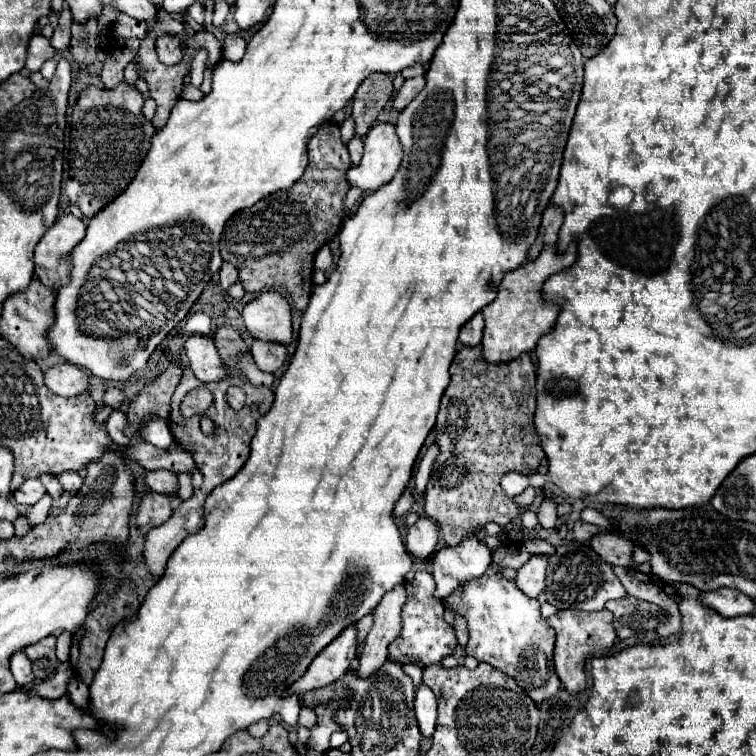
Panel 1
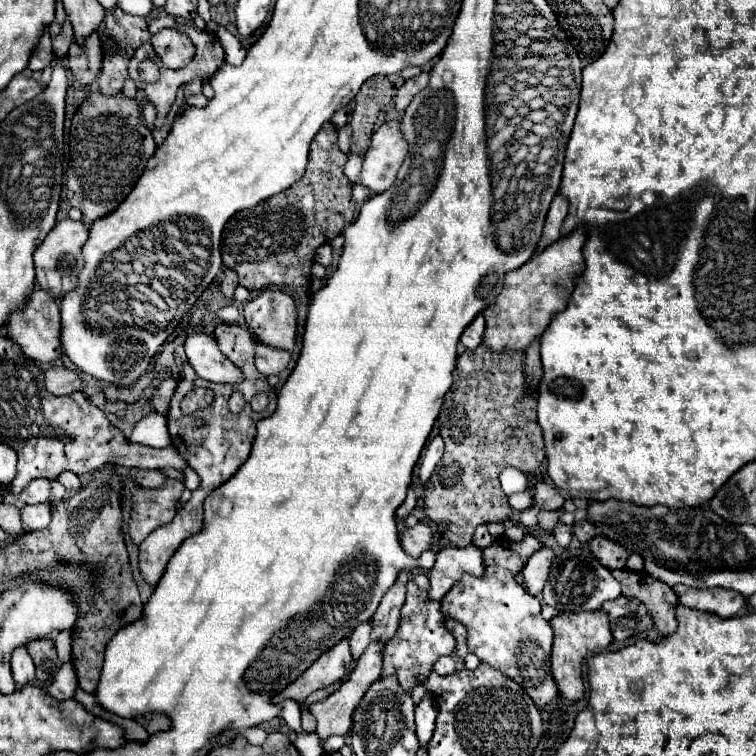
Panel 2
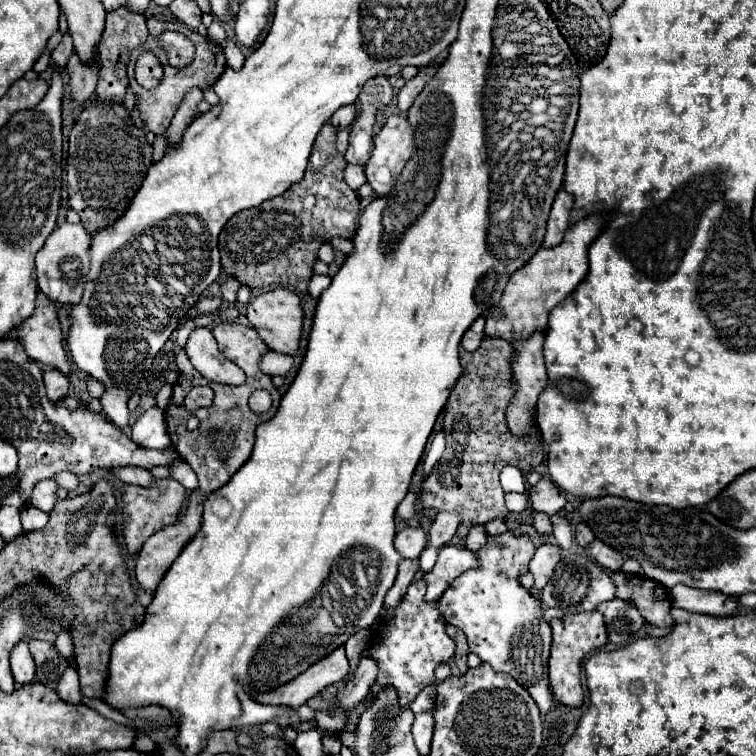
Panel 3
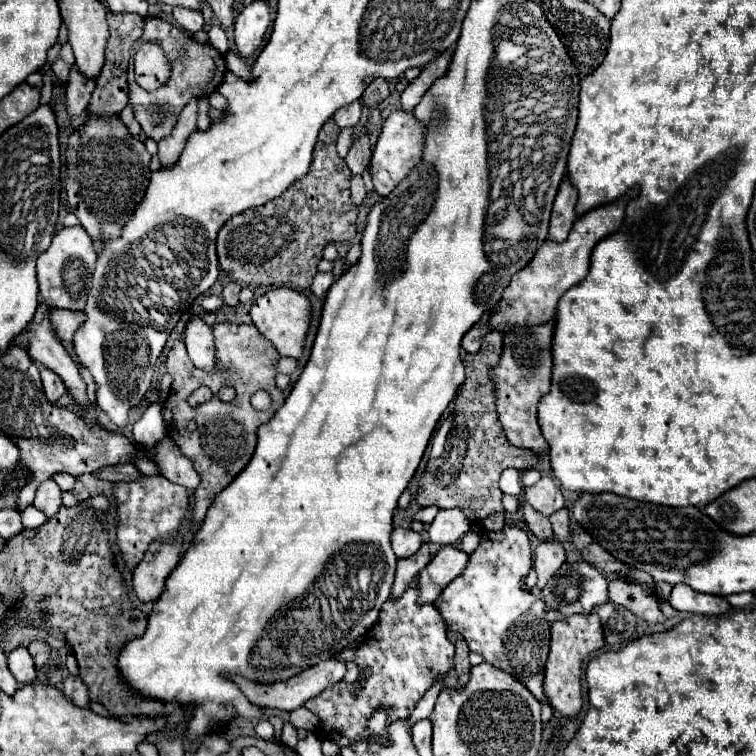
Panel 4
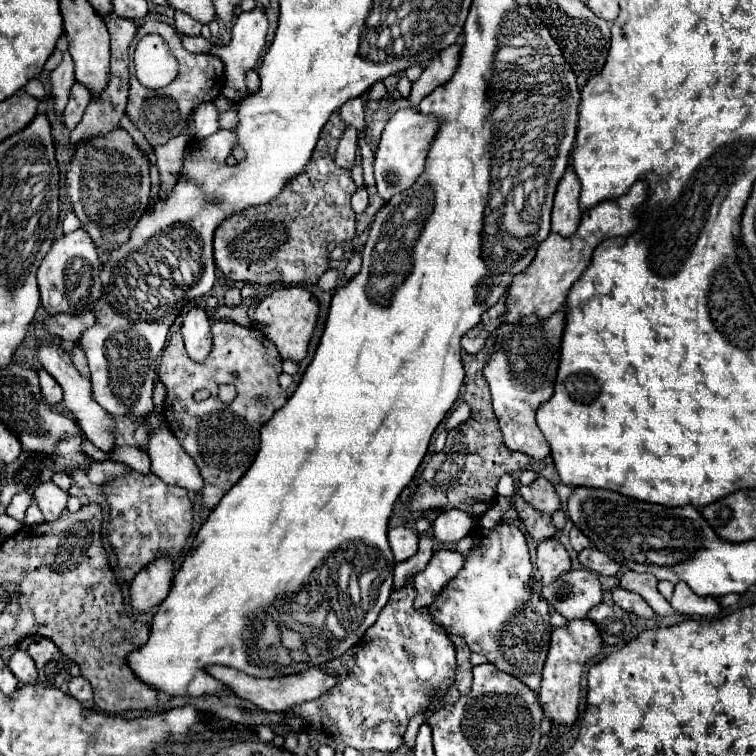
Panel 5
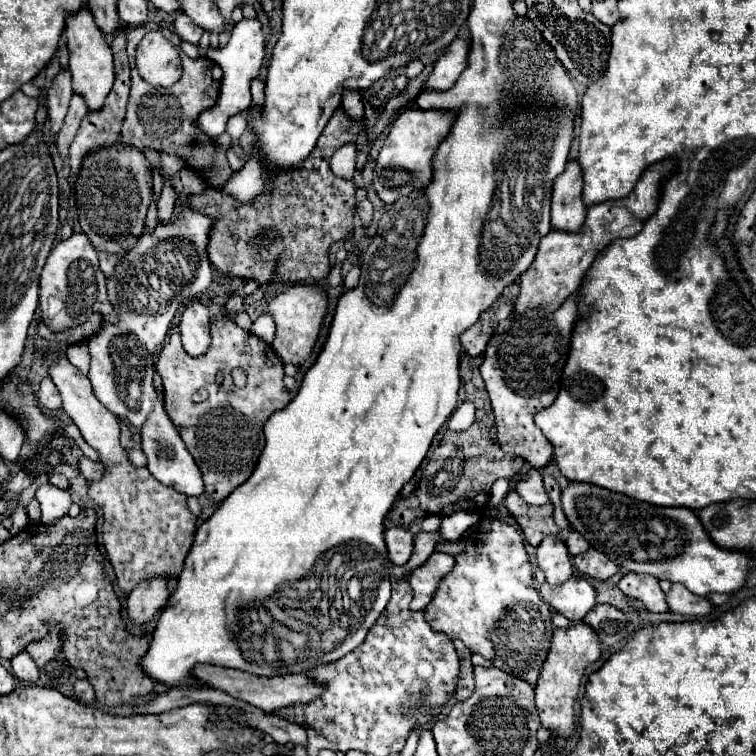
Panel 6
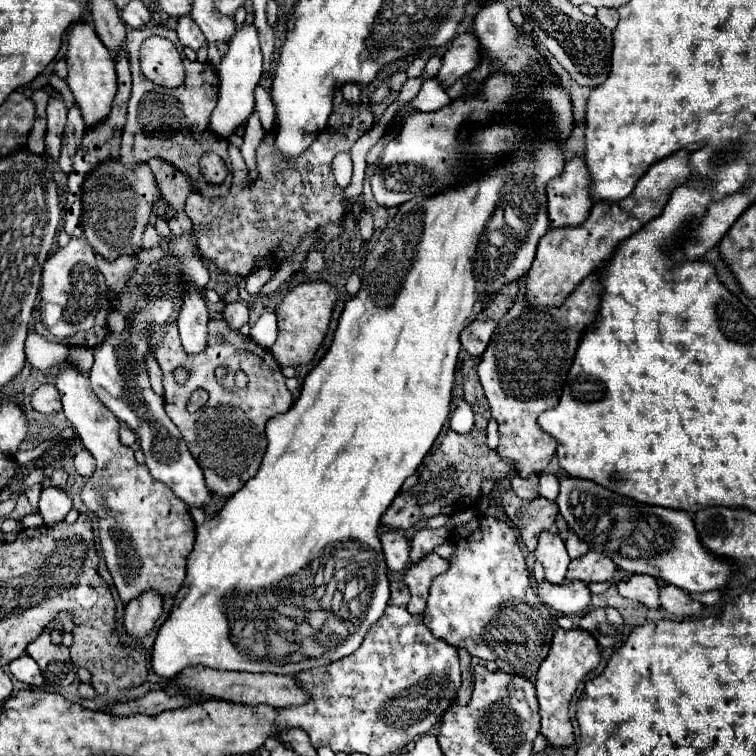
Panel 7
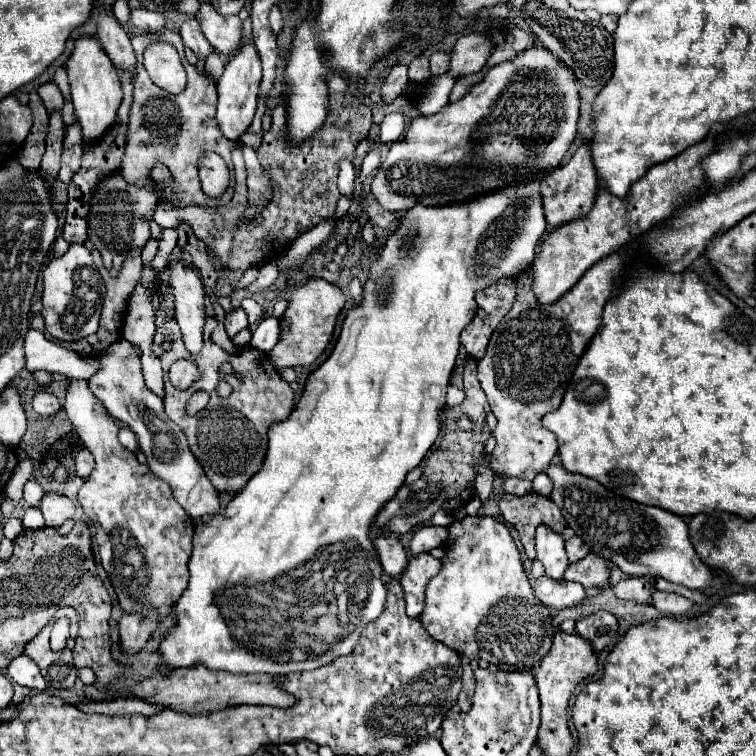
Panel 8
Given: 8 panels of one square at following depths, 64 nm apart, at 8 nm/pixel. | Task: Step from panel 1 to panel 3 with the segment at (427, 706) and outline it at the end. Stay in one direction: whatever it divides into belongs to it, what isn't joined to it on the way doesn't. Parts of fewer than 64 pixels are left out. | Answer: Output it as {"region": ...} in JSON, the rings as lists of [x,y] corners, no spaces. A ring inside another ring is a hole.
{"region":[[[432,710],[420,712],[416,714],[414,726],[412,726],[412,736],[416,742],[416,748],[420,754],[428,754],[430,752],[430,740],[432,740],[432,732],[434,732],[434,720],[432,720]]]}

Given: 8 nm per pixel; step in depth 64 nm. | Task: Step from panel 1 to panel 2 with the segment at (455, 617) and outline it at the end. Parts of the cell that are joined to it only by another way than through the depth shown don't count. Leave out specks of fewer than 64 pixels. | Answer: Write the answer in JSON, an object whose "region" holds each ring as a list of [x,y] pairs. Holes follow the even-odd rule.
{"region":[[[446,618],[446,626],[448,626],[448,630],[454,634],[454,638],[456,638],[456,650],[458,650],[458,656],[460,658],[464,658],[466,654],[468,654],[468,650],[466,650],[466,626],[462,624],[462,622],[458,622],[458,620],[454,620],[454,618]]]}

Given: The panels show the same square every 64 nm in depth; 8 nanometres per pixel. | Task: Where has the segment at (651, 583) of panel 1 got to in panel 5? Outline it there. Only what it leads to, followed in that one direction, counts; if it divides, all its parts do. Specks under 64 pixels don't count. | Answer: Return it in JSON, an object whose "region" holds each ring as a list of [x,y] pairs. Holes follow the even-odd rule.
{"region":[[[614,586],[610,590],[610,598],[612,598],[612,602],[616,606],[620,606],[626,612],[632,612],[632,614],[636,614],[640,618],[656,618],[656,612],[650,608],[650,604],[636,592],[630,592],[630,590],[622,588],[622,586]]]}

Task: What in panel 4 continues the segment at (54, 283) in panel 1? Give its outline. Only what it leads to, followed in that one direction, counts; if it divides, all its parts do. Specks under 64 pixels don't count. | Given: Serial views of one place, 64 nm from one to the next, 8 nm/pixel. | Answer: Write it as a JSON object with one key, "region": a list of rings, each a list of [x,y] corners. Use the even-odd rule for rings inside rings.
{"region":[[[70,226],[62,228],[54,234],[52,244],[46,252],[42,252],[36,260],[38,268],[38,284],[42,300],[50,308],[68,308],[68,310],[82,310],[86,304],[86,294],[92,286],[92,272],[96,262],[96,250],[92,238],[84,232],[84,228]]]}

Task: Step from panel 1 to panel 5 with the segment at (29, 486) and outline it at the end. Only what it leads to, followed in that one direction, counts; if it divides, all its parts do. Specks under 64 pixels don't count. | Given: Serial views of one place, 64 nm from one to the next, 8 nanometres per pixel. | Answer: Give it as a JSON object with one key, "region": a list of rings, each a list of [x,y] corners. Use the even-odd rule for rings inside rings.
{"region":[[[44,482],[38,484],[36,494],[34,494],[38,508],[42,510],[46,522],[52,522],[60,516],[60,512],[66,508],[66,500],[68,500],[68,492],[60,490],[54,482]]]}

